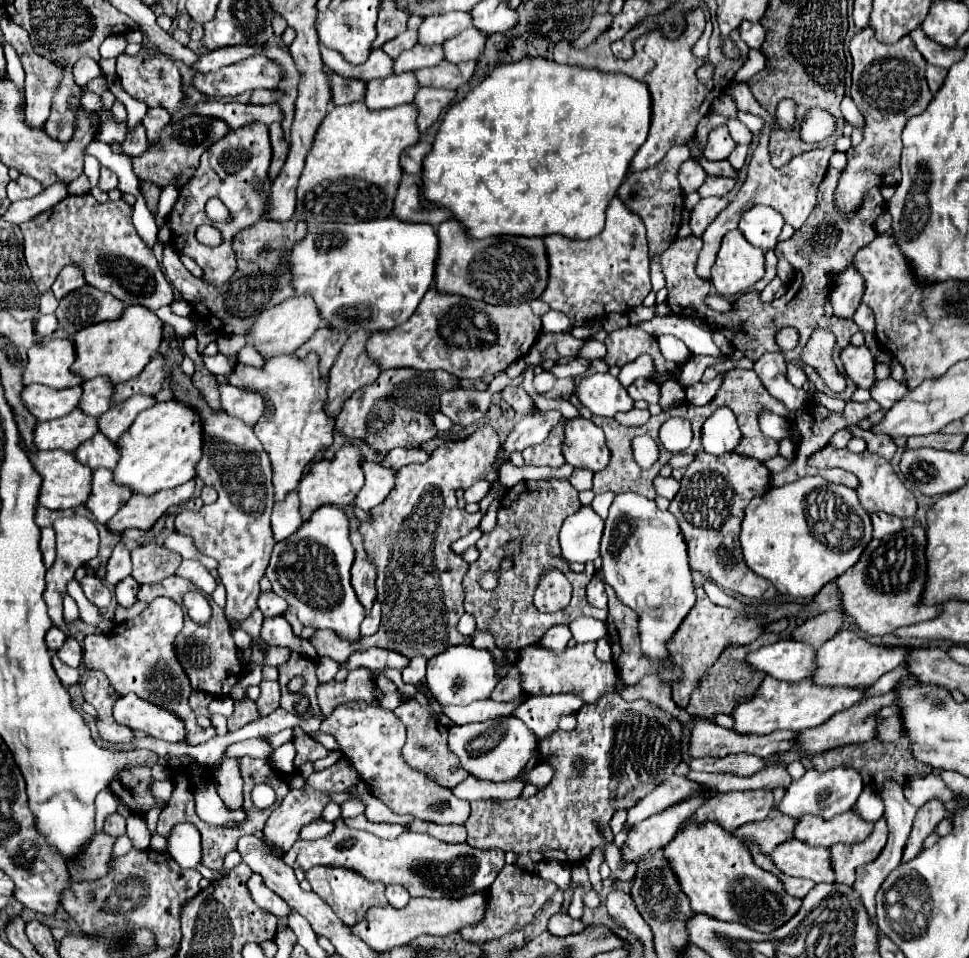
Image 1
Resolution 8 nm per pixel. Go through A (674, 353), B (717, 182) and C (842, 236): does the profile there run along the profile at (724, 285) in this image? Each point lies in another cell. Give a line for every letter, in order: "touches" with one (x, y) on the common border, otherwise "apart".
A: apart
B: apart
C: touches (743, 293)

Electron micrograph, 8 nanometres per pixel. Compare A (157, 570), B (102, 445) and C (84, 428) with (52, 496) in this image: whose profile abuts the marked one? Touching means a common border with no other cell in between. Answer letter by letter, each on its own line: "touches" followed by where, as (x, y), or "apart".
A: apart
B: touches (82, 463)
C: touches (55, 449)

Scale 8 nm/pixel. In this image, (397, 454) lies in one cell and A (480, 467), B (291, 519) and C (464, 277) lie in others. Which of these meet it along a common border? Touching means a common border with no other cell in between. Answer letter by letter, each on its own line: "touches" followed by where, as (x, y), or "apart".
A: touches (414, 462)
B: apart
C: apart

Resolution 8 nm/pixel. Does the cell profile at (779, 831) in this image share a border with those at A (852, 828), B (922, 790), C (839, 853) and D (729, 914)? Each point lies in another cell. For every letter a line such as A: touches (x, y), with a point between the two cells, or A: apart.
A: touches (793, 830)
B: apart
C: apart
D: touches (738, 839)

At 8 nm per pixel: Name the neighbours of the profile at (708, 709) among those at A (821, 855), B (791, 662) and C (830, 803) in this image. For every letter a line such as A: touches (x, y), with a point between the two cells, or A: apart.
A: apart
B: touches (754, 651)
C: apart

